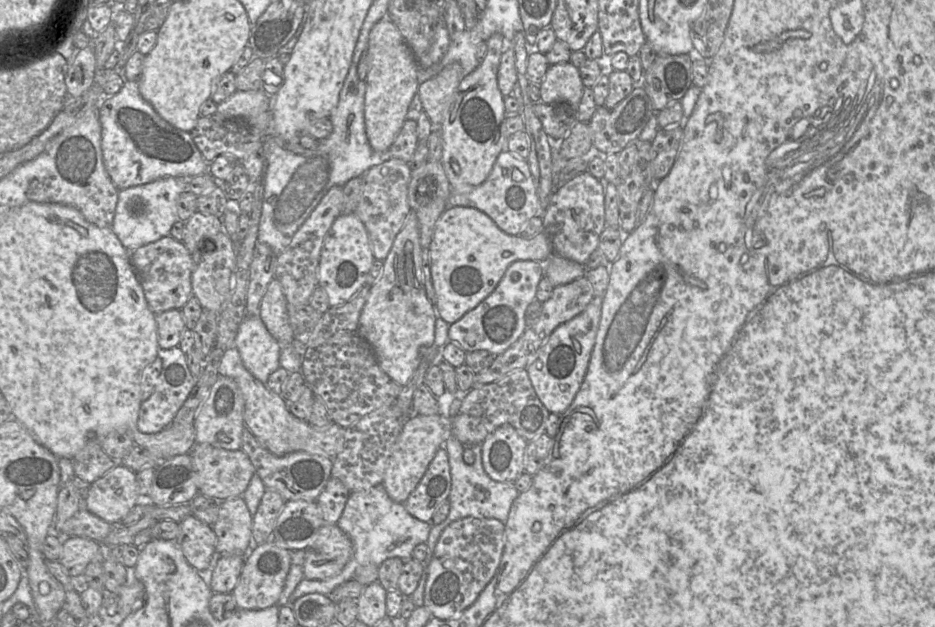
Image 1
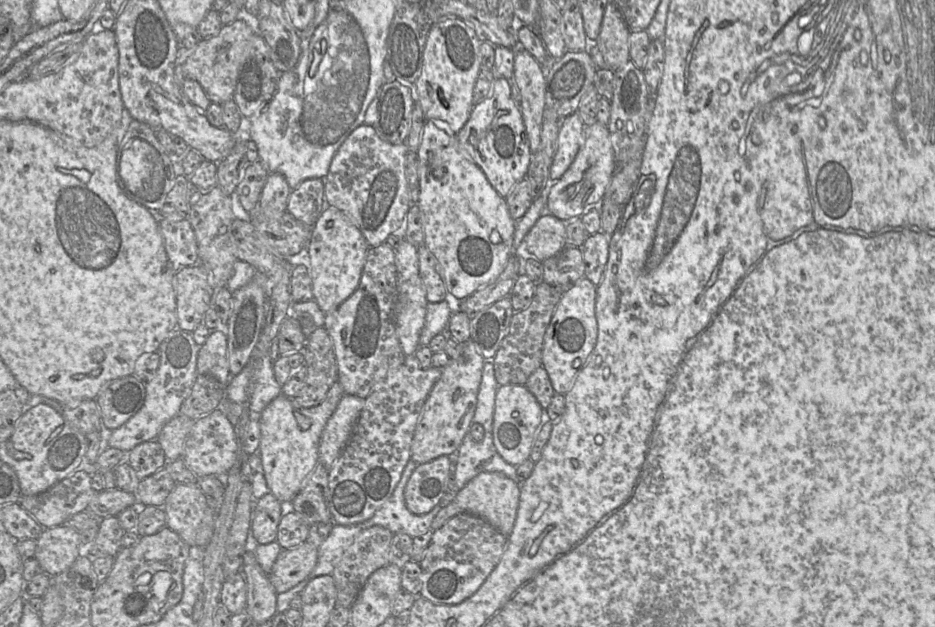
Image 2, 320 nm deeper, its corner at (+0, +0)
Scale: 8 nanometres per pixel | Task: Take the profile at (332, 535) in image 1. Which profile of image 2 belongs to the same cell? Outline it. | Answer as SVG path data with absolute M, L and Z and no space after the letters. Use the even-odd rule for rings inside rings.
M305 541L295 547L282 549L269 580L277 593L290 590L306 579L318 561L318 548Z

